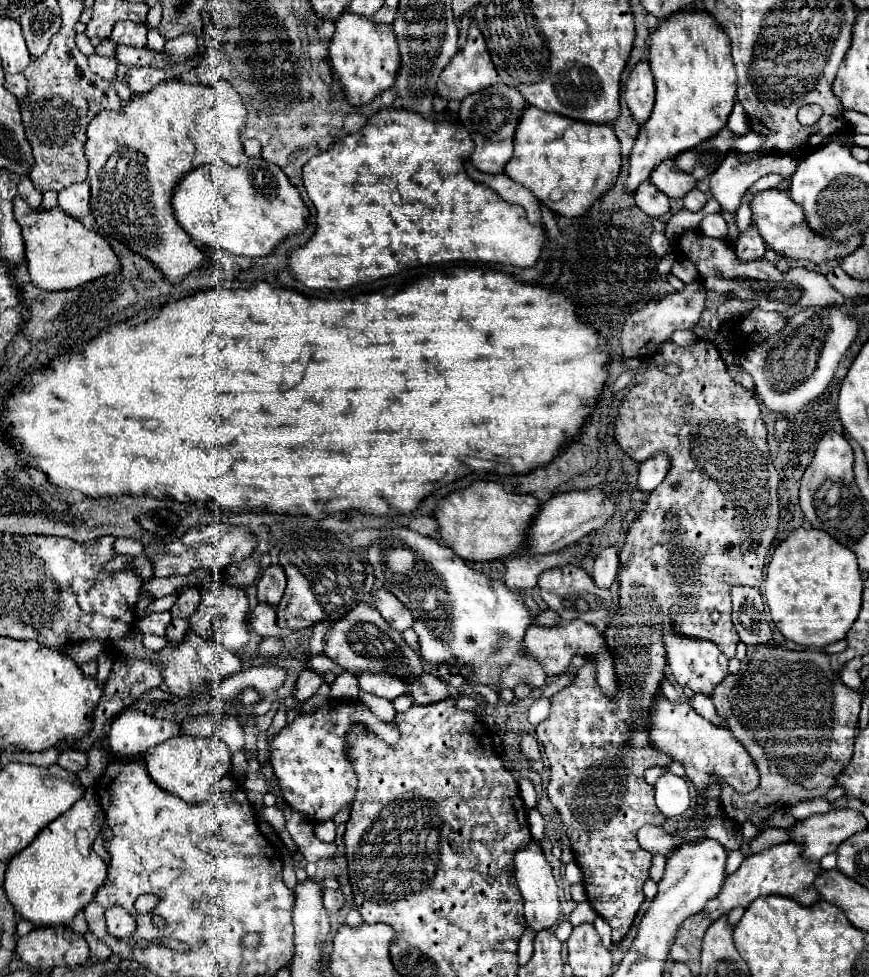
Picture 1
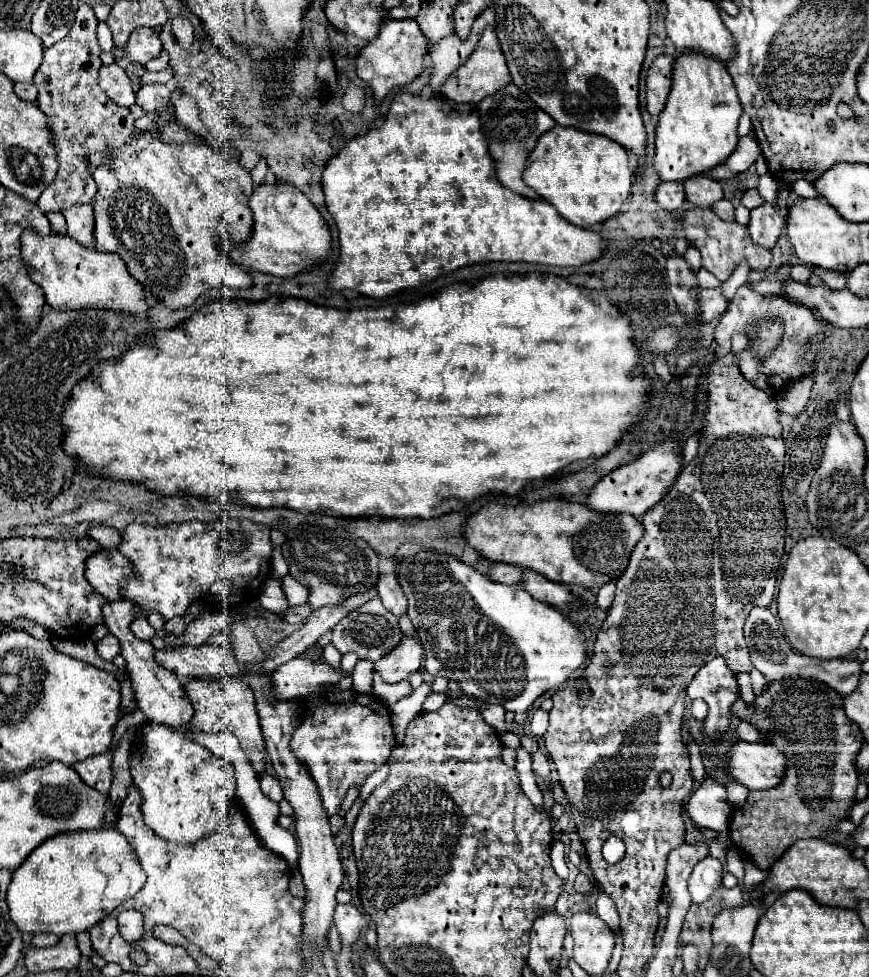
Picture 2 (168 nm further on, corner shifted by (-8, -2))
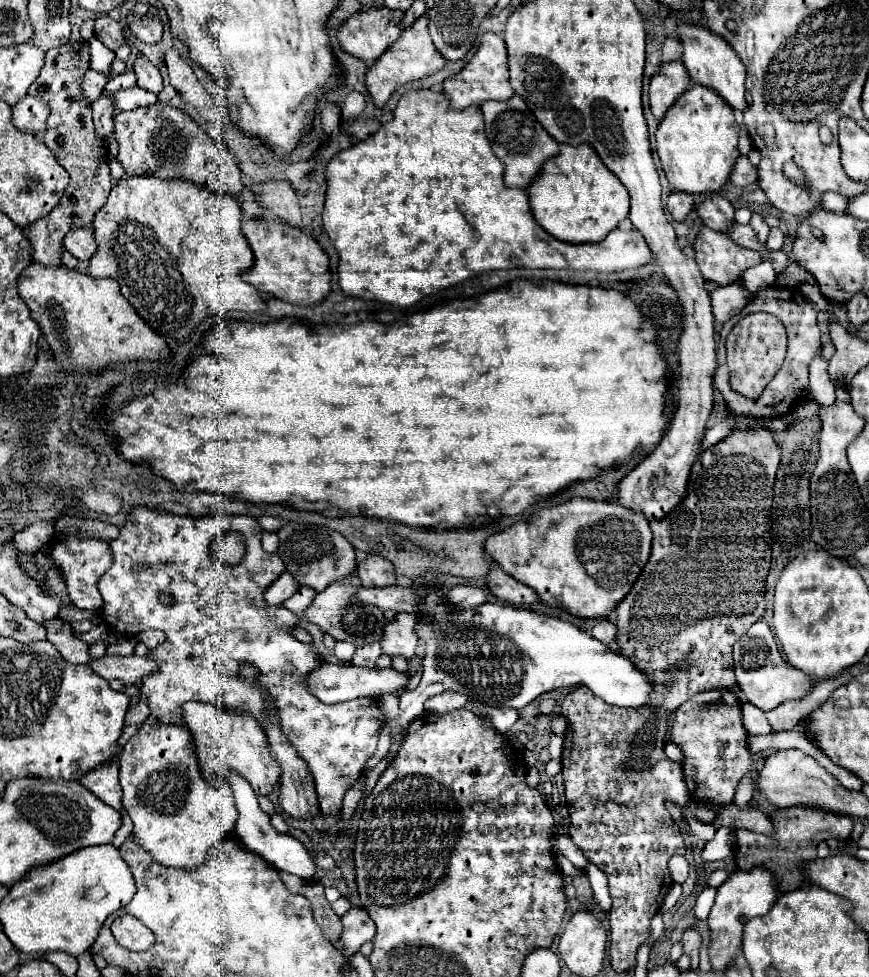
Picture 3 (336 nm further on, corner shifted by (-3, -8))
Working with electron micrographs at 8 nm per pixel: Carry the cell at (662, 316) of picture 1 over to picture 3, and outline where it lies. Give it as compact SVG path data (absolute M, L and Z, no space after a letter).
M729 284L723 288L715 288L711 292L711 304L715 310L715 320L717 322L727 322L733 318L733 314L739 314L743 306L751 300L753 294L743 290L739 284Z

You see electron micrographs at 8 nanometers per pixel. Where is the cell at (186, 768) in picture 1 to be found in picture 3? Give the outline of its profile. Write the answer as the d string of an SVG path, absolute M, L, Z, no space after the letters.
M143 724L139 732L125 744L119 756L119 780L123 786L123 808L129 812L133 820L133 836L141 842L141 846L151 852L151 856L175 868L195 868L207 856L209 850L233 832L237 820L237 808L233 802L231 786L225 778L207 780L201 776L197 758L191 750L191 734L185 726L177 724Z

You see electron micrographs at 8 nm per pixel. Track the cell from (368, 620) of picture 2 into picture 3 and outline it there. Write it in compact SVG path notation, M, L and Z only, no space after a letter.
M351 578L337 584L329 584L321 594L315 596L311 606L305 610L305 616L309 622L317 624L325 634L333 636L335 642L351 642L357 648L361 648L363 644L373 644L383 638L387 620L379 608L357 604L353 600L353 592L355 592L355 584Z

